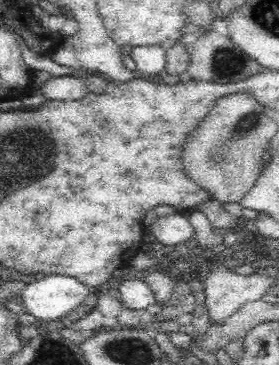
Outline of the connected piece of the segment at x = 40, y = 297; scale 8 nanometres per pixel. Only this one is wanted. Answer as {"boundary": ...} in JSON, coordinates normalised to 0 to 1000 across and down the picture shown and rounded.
{"boundary":[[[168,751],[154,764],[90,778],[75,805],[118,868],[183,879],[272,847],[323,795],[283,764],[269,764],[269,756]]]}

